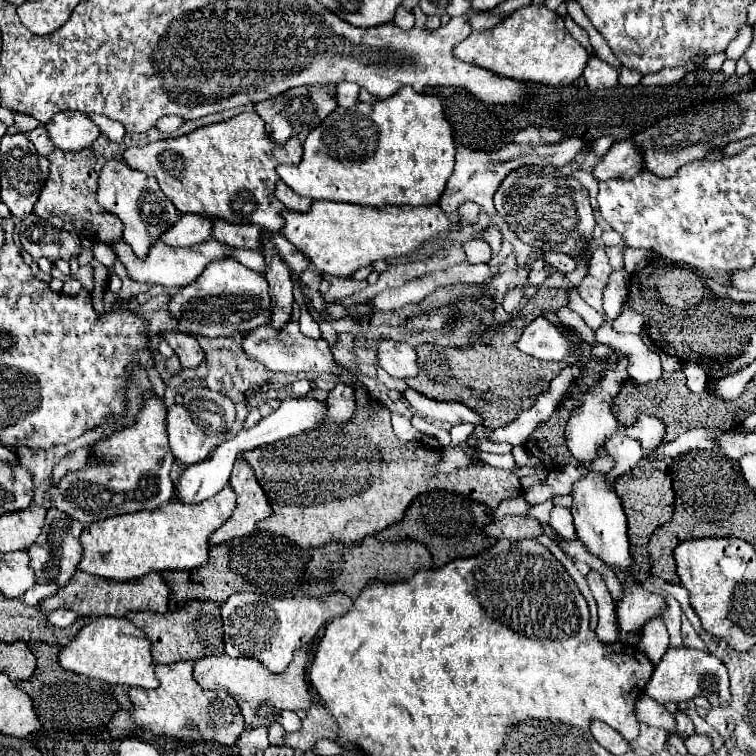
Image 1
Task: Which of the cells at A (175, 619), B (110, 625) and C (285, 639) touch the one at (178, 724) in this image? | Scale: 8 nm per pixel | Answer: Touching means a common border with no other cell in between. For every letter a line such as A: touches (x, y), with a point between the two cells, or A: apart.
A: touches (175, 662)
B: touches (149, 688)
C: apart

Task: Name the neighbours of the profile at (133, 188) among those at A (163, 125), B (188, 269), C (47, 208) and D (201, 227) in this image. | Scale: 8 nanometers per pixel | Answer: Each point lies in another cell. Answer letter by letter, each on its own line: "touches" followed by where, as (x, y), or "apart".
A: apart
B: touches (135, 252)
C: touches (105, 210)
D: touches (170, 227)

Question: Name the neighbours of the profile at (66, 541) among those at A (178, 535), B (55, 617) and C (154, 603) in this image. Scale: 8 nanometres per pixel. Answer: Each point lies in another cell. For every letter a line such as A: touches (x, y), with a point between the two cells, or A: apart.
A: touches (81, 547)
B: apart
C: touches (69, 580)

